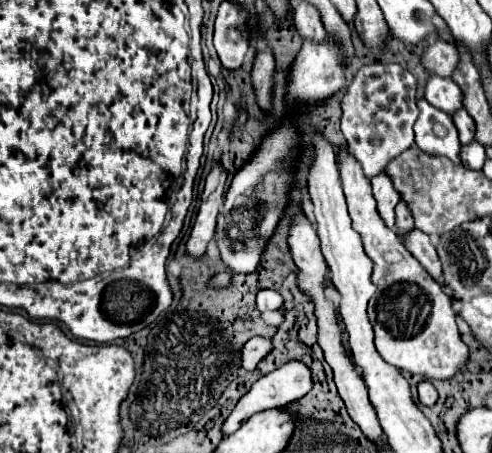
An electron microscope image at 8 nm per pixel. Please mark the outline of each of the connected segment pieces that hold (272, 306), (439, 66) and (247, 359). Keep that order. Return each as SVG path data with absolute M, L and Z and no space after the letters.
M273 289L259 291L257 295L259 311L275 311L275 309L281 309L281 305L283 305L283 297L279 291L273 291Z
M443 39L433 41L421 55L421 65L441 77L451 77L459 63L459 49Z
M253 337L241 351L243 355L243 369L255 371L257 365L273 351L273 343L269 337Z

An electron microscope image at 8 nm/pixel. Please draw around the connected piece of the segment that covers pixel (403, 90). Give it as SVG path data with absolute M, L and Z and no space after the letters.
M363 65L349 83L341 99L341 107L341 131L347 139L349 151L361 163L369 179L379 175L389 159L395 159L399 153L413 145L413 125L419 117L415 77L401 65Z

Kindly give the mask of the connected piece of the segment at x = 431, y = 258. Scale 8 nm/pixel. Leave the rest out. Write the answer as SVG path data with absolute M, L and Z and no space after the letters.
M413 229L411 235L407 235L407 239L405 239L405 247L427 269L427 273L431 273L433 279L439 281L441 287L445 289L445 285L441 281L441 263L439 263L437 251L435 251L433 243L429 241L429 237L423 235L419 229Z

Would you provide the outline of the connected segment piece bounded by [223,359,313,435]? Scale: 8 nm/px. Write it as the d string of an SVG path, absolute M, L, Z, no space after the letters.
M293 359L293 361L287 361L287 363L281 365L279 369L275 369L273 373L269 373L269 375L261 377L259 381L255 381L253 387L251 387L251 391L239 399L237 407L233 409L233 413L229 415L229 419L223 423L225 435L235 433L251 415L255 415L255 413L259 413L259 411L263 411L263 409L285 407L285 405L289 405L289 403L305 397L305 395L311 391L311 387L313 387L311 369L309 369L305 363L301 363L301 361L295 361L295 359Z

